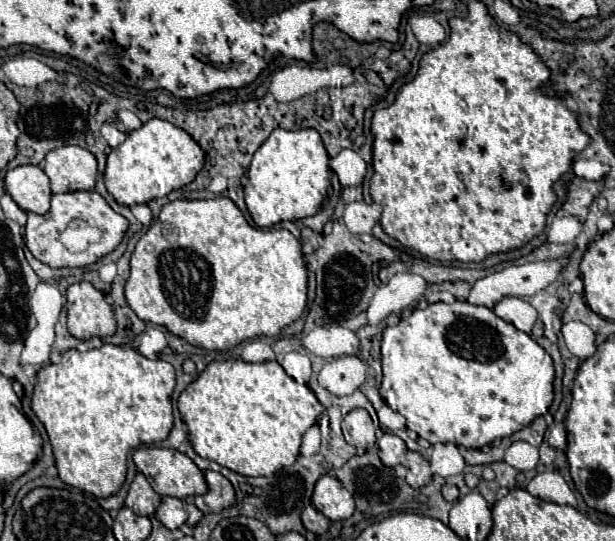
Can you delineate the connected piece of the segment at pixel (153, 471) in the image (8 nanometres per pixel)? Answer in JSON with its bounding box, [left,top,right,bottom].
[133,447,207,499]

